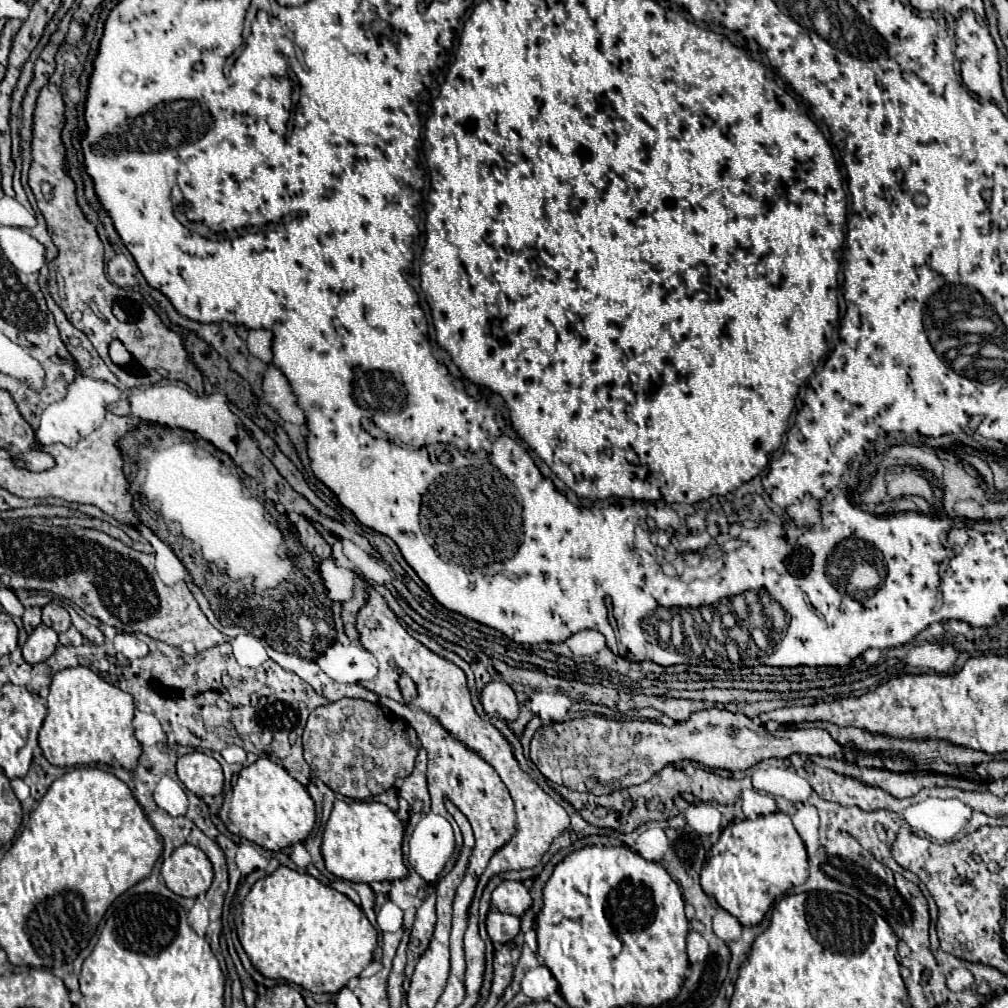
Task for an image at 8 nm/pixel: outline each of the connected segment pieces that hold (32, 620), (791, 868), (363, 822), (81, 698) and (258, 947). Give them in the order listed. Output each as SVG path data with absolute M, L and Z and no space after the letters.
M29 607L23 615L23 627L27 633L33 633L41 623L41 607Z
M769 813L755 821L743 819L731 823L721 831L721 837L707 853L701 887L725 911L737 917L741 925L757 925L779 897L807 879L807 873L805 843L791 823L791 817L785 813Z
M337 799L325 825L321 853L327 871L339 879L347 879L351 883L393 881L407 875L407 867L401 855L401 841L403 823L387 805L377 801Z
M89 667L57 671L49 687L47 717L39 731L39 747L45 759L57 767L105 763L133 771L143 753L133 731L133 697L103 681Z
M279 867L273 875L259 879L251 887L241 903L241 925L237 927L237 935L247 957L261 975L285 979L311 993L337 993L347 987L347 983L371 963L377 949L377 929L349 897L289 867Z

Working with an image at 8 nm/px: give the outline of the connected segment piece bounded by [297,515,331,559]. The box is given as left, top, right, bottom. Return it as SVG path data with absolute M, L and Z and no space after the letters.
M301 515L299 521L297 521L297 531L299 531L299 539L301 539L301 545L311 551L315 557L319 559L325 559L331 555L331 545L317 533L317 529L313 527L313 523Z

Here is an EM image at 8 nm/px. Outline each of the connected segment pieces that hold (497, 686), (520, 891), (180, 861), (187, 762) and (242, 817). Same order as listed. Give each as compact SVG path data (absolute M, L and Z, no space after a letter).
M491 681L485 685L479 697L485 713L503 721L515 721L519 713L519 703L513 689L505 681Z
M503 881L493 891L493 905L501 913L521 917L525 913L525 909L531 905L531 895L529 895L529 891L527 891L527 887L523 883Z
M181 845L163 861L161 877L175 895L197 899L211 887L213 867L201 849Z
M201 751L183 755L177 761L177 775L179 781L199 797L219 795L223 789L221 765Z
M259 757L253 765L241 769L235 787L231 789L231 797L221 805L219 817L233 835L245 837L263 849L281 851L307 839L315 825L315 805L307 789L281 765L267 757Z

